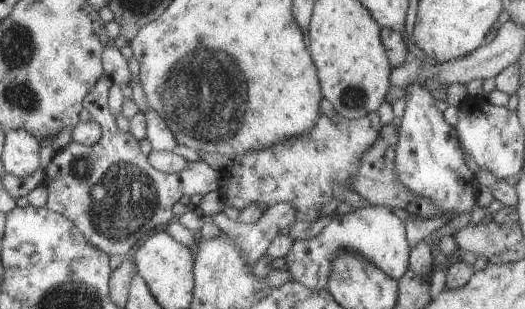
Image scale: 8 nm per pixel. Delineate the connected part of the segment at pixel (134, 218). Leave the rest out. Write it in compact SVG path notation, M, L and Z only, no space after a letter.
M102 76L83 101L84 109L87 109L102 129L102 137L94 145L82 145L72 142L70 145L55 151L50 164L44 170L43 183L48 188L48 209L64 215L75 223L84 237L93 246L98 247L110 255L125 257L146 233L150 233L156 225L168 225L172 219L172 206L184 195L192 196L195 193L206 195L208 192L222 193L223 172L214 170L212 166L200 159L189 162L188 167L175 174L167 174L158 171L149 162L148 155L144 155L140 149L139 141L130 133L123 132L116 125L116 117L108 105L108 93L113 81L110 77Z

